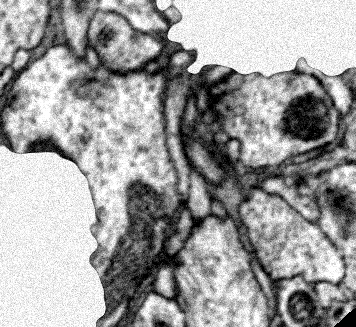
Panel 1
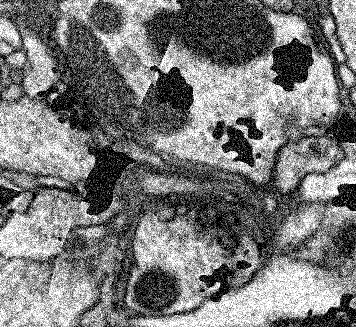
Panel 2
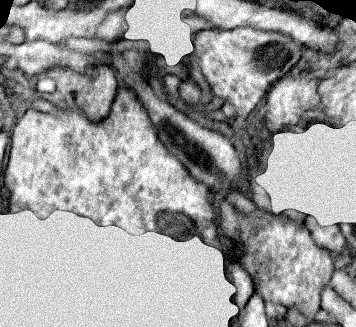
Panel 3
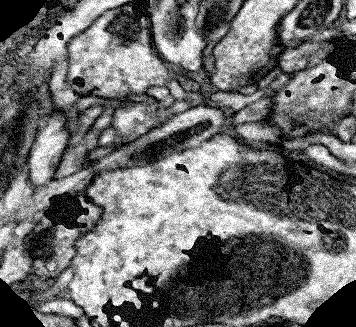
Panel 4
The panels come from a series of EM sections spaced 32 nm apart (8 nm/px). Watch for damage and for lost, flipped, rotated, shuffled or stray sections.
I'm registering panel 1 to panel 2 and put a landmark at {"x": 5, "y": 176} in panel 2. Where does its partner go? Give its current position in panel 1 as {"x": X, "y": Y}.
{"x": 278, "y": 308}

